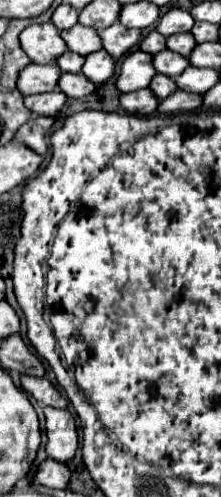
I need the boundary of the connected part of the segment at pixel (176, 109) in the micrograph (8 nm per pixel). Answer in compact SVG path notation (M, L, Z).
M173 91L169 97L159 101L157 113L161 115L171 115L171 113L181 113L181 111L195 111L201 107L201 95L185 93L185 91Z

